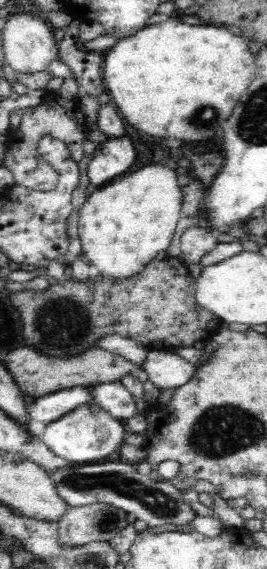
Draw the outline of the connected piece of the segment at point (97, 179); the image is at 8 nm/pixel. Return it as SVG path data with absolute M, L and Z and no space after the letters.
M108 136L104 142L96 144L95 151L92 153L91 161L88 163L88 177L93 185L101 187L111 179L123 175L129 171L137 157L135 146L129 136Z

